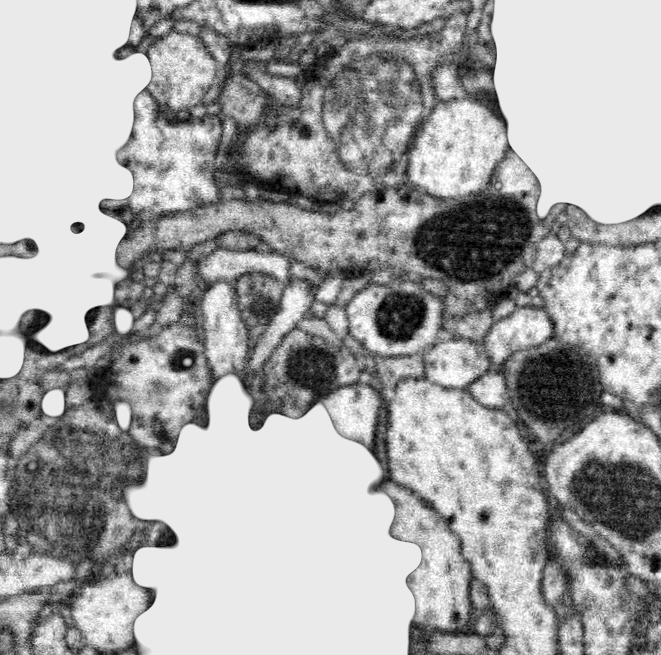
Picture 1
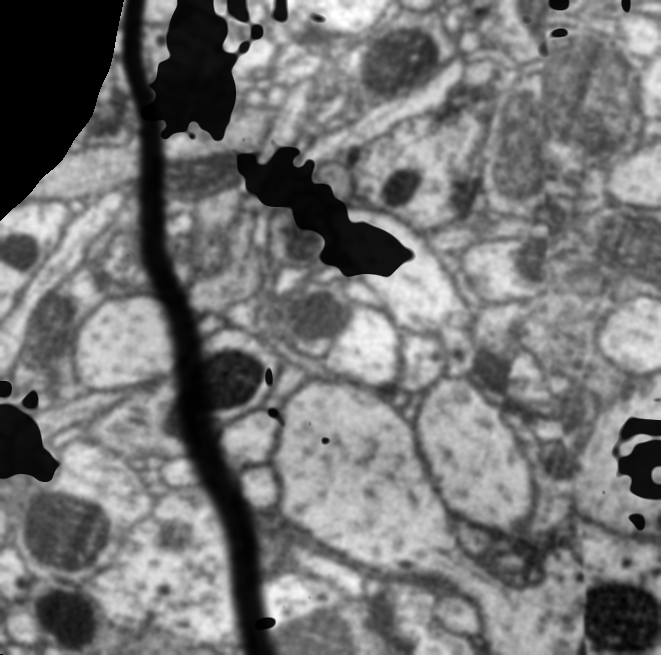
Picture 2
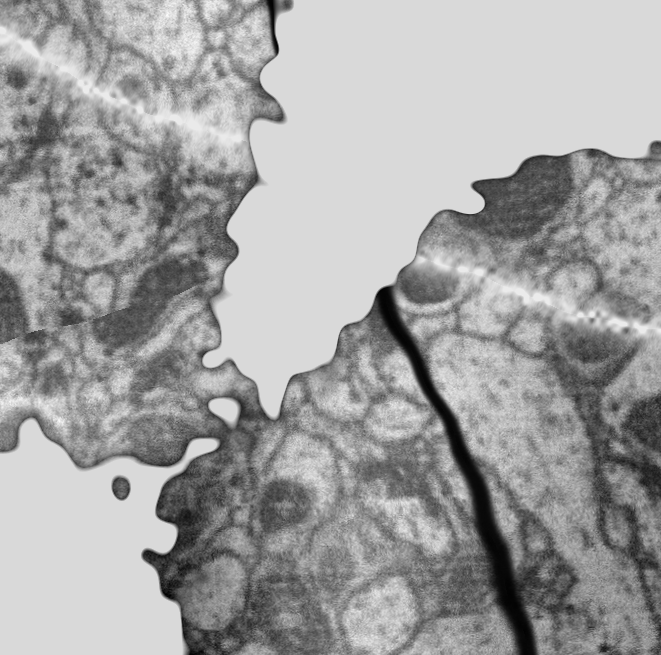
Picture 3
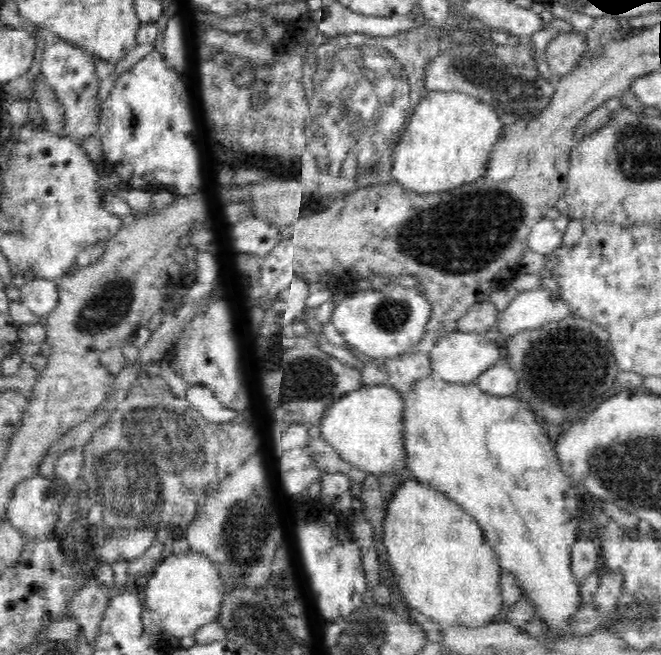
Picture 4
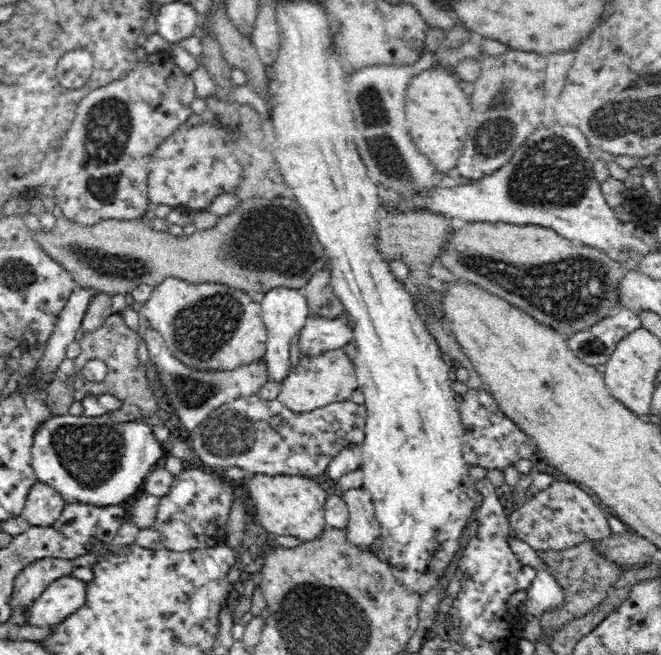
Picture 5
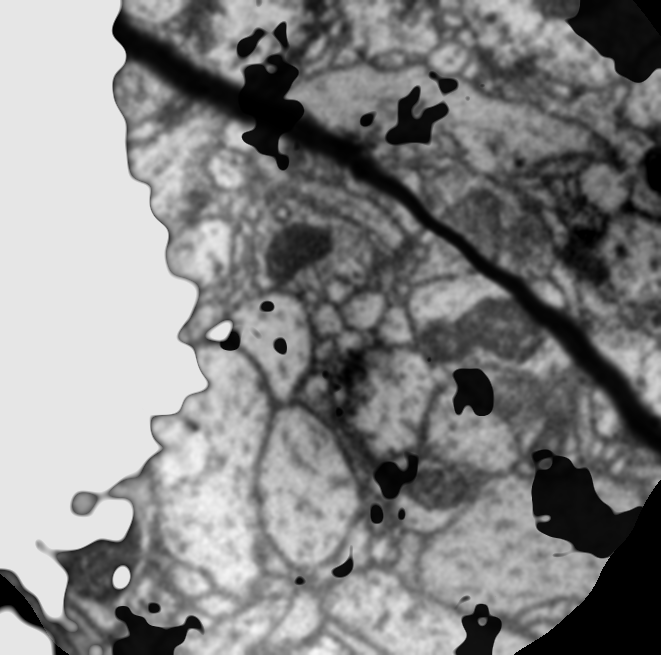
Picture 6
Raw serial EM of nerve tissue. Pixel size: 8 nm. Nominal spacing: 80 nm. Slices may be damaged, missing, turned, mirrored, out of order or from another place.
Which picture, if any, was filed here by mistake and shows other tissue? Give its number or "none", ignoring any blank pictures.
5

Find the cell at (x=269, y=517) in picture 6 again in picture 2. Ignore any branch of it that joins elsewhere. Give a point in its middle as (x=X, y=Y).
(x=473, y=454)

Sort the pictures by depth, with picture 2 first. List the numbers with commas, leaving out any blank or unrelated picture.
2, 3, 1, 4, 6

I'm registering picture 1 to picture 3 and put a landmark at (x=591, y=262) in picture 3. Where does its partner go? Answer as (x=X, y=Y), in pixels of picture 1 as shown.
(x=543, y=310)

